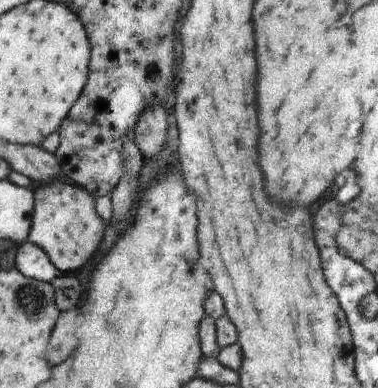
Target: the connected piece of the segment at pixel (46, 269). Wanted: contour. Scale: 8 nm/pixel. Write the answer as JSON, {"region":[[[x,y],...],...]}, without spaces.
{"region":[[[31,241],[19,247],[17,267],[27,277],[47,281],[47,283],[53,283],[53,279],[63,275],[45,249]]]}

